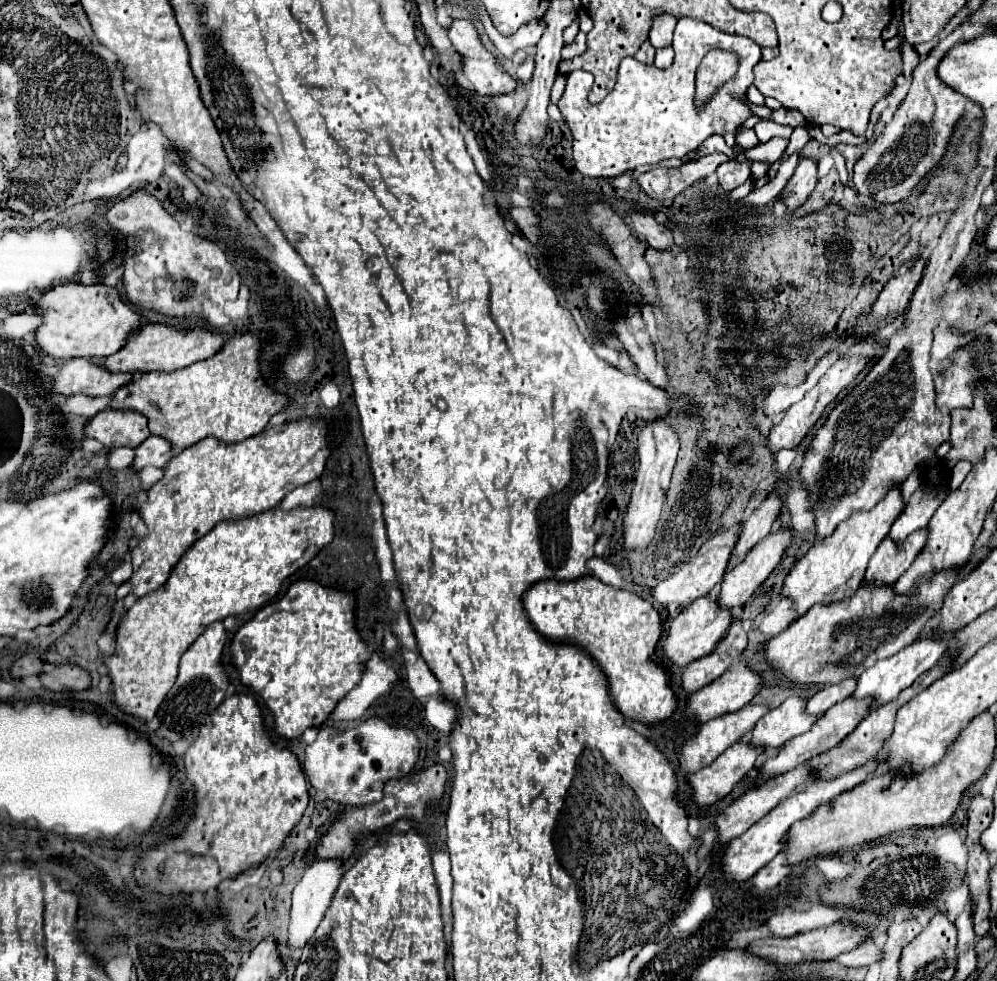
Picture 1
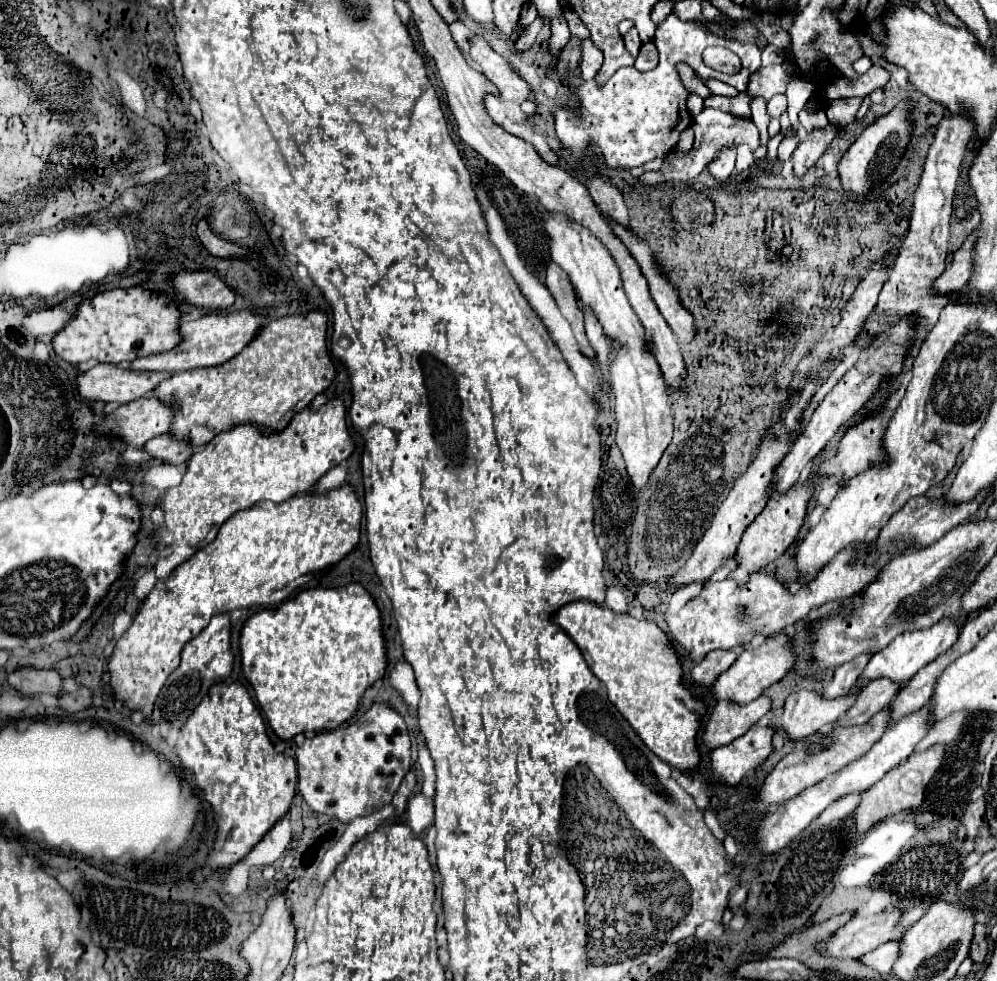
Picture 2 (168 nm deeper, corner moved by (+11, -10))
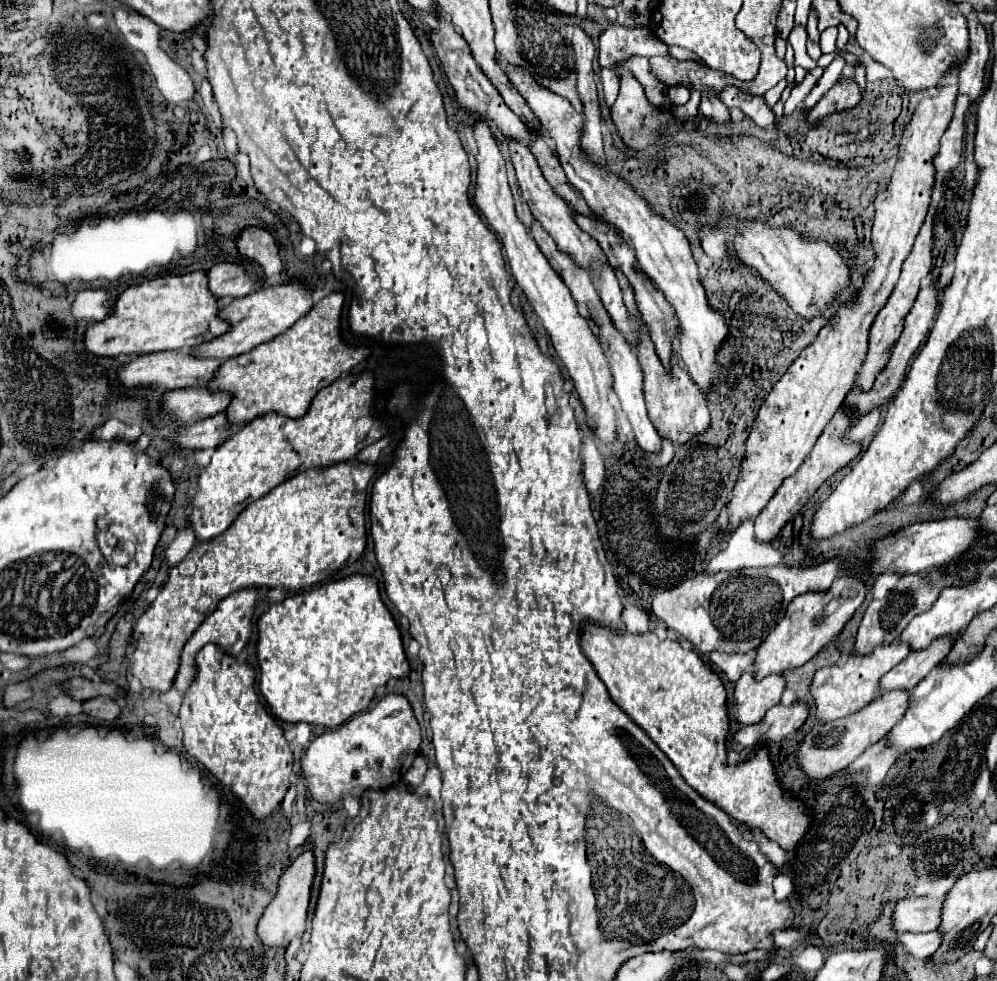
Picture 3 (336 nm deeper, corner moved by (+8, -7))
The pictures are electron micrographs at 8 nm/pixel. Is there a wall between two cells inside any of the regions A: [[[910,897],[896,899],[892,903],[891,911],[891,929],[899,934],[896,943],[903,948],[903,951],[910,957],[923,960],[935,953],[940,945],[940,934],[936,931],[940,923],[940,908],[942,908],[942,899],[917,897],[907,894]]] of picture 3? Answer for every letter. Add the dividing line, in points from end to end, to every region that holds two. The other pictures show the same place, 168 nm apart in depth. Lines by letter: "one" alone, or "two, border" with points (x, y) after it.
A: two, border (935, 930), (917, 932), (899, 934)

